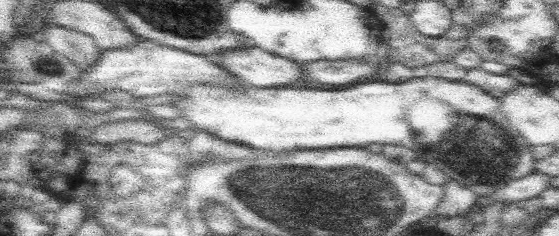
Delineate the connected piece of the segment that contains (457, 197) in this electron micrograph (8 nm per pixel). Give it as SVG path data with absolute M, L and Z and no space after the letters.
M448 182L444 186L444 195L442 202L436 207L432 216L440 218L440 216L463 216L466 214L476 200L482 200L476 196L472 190L468 190L466 186L460 186L456 182Z

